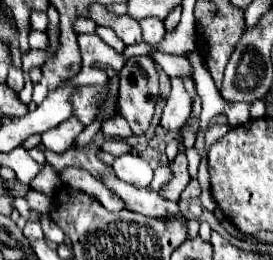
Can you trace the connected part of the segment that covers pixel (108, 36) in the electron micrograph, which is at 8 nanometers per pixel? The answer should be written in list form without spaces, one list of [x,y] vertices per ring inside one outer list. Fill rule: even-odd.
[[[97,26],[96,33],[104,42],[106,42],[106,44],[114,48],[118,53],[122,53],[122,51],[126,48],[126,45],[116,36],[112,29]]]

